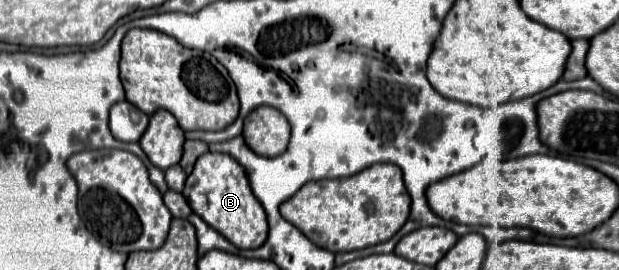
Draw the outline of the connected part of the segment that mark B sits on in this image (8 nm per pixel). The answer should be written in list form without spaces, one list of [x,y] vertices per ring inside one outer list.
[[[203,154],[195,164],[193,174],[187,176],[183,196],[195,214],[199,214],[211,228],[221,232],[237,248],[259,248],[265,244],[269,234],[267,214],[253,194],[243,166],[229,154]]]

